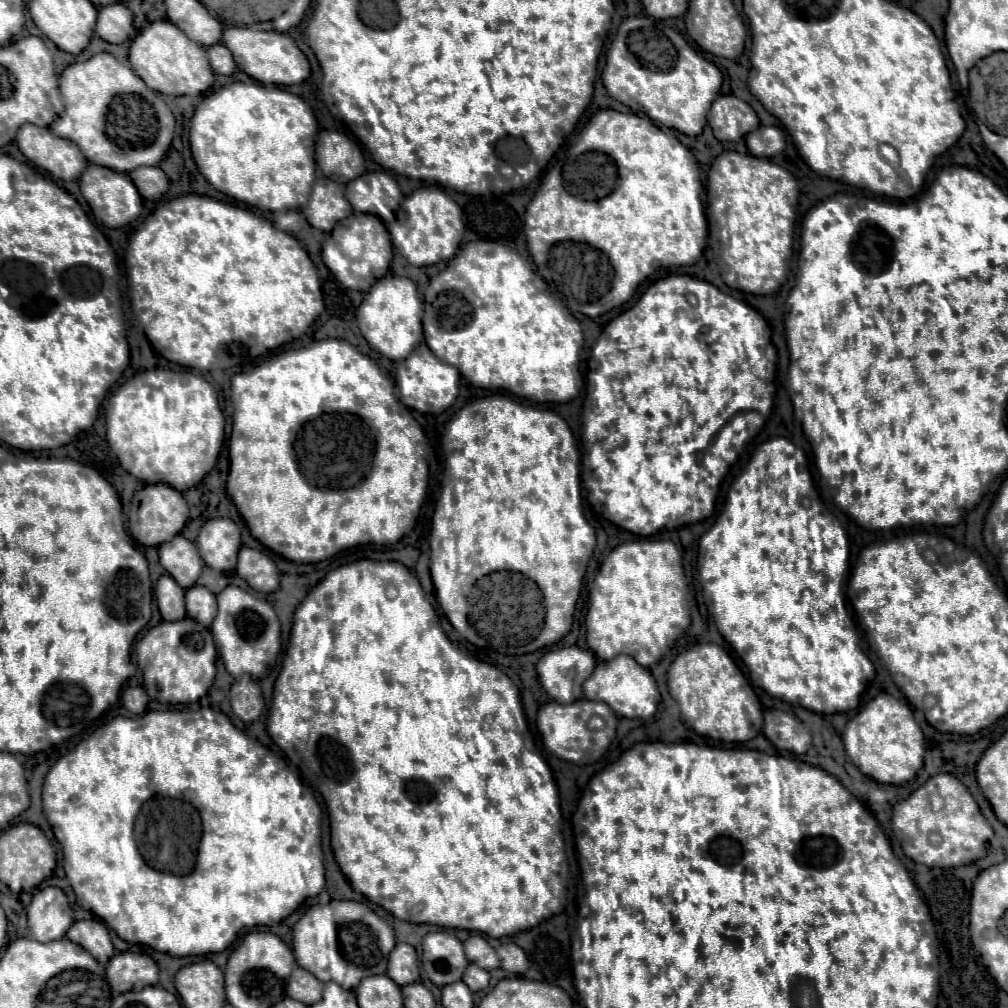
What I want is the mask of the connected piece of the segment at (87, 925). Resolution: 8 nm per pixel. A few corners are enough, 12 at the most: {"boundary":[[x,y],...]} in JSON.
{"boundary":[[97,919],[75,921],[67,939],[101,965],[115,955],[109,931]]}

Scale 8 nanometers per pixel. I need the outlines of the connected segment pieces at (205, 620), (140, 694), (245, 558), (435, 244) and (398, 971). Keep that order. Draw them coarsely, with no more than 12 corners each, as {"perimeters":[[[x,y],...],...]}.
{"perimeters":[[[203,585],[185,591],[187,615],[209,627],[217,599]],[[127,687],[121,701],[129,713],[141,715],[149,697],[143,687]],[[241,547],[237,575],[251,589],[279,589],[279,569],[263,551]],[[441,187],[403,201],[388,230],[411,265],[451,259],[463,211]],[[397,943],[389,955],[387,975],[397,985],[419,981],[413,945]]]}

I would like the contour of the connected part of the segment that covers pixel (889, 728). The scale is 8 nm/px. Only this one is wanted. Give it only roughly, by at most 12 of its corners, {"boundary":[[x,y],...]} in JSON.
{"boundary":[[889,693],[843,729],[849,759],[879,783],[923,767],[913,710]]}

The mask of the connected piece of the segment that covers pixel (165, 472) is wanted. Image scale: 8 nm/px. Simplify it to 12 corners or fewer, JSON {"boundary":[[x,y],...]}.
{"boundary":[[135,374],[105,405],[121,467],[177,491],[224,443],[215,389]]}

